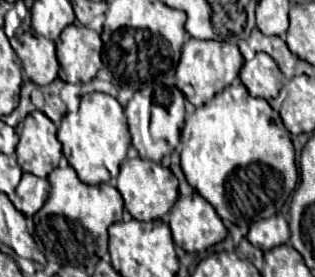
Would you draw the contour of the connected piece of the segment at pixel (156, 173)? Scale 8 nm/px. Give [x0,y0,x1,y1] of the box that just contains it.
[118,146,178,220]

